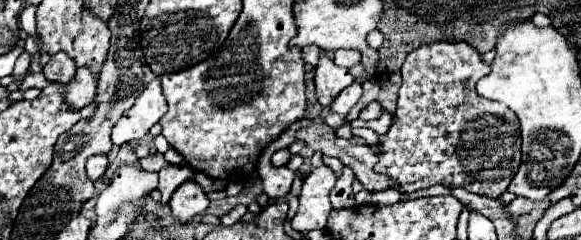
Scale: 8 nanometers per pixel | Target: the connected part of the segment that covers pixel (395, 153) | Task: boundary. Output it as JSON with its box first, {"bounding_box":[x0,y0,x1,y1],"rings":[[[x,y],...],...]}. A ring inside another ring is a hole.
{"bounding_box":[375,42,521,198],"rings":[[[463,42],[431,44],[411,52],[401,68],[403,84],[397,100],[397,116],[389,132],[381,136],[385,152],[383,156],[379,156],[375,172],[389,174],[399,180],[399,192],[407,194],[435,184],[443,184],[461,186],[479,196],[499,198],[507,190],[521,164],[521,130],[517,116],[493,116],[497,114],[497,104],[487,98],[481,98],[475,92],[475,82],[487,72],[489,66],[483,64],[481,54]]]}

